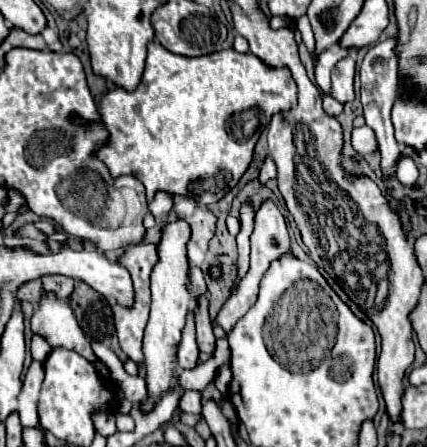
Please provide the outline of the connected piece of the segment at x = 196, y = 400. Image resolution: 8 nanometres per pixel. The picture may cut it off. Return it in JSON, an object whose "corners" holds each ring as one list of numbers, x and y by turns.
{"corners":[[185,392,183,398,179,400,179,408,183,412,189,412,189,414,199,414,201,412,201,396,199,392]]}

